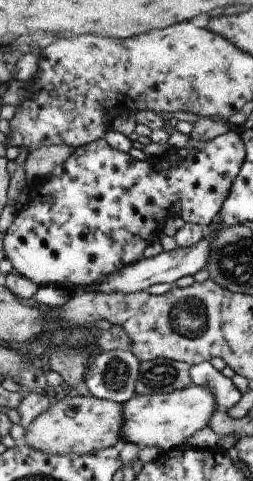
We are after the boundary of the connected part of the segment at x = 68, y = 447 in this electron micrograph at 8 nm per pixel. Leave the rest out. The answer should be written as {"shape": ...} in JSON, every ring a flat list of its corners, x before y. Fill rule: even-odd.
{"shape":[[91,395,67,396,40,414,30,426,21,444,46,454,86,455,122,441,122,404]]}

